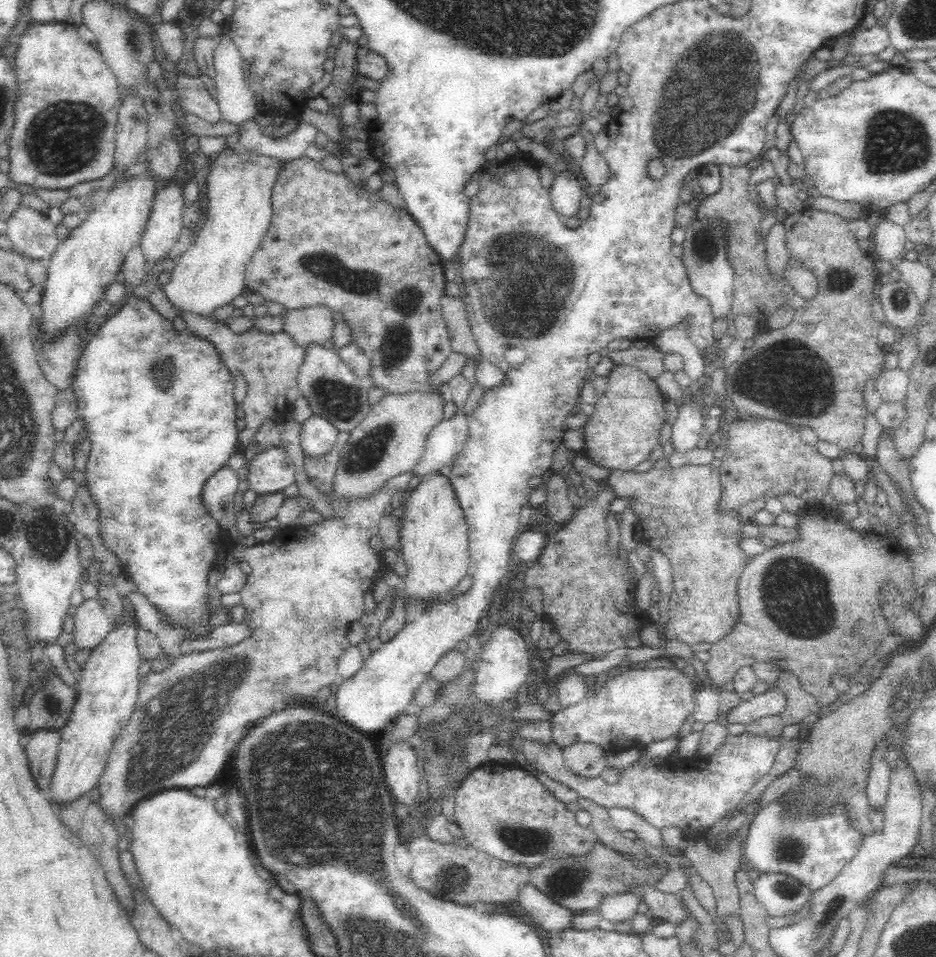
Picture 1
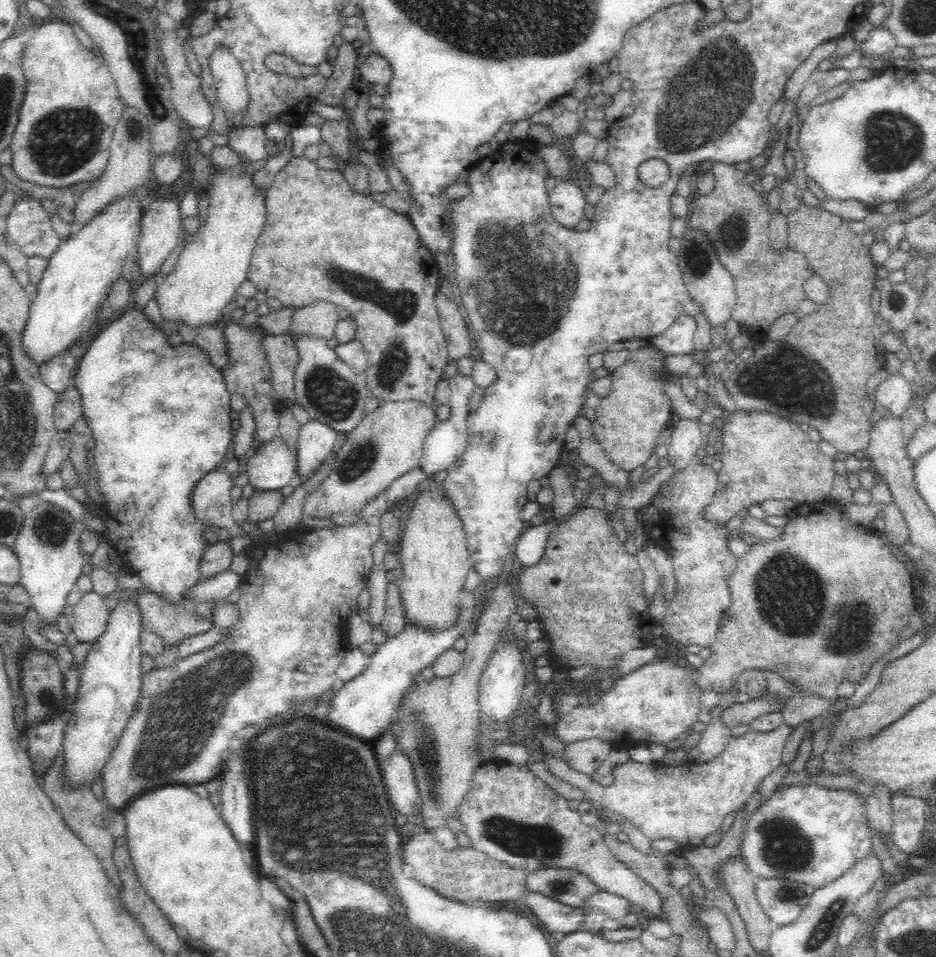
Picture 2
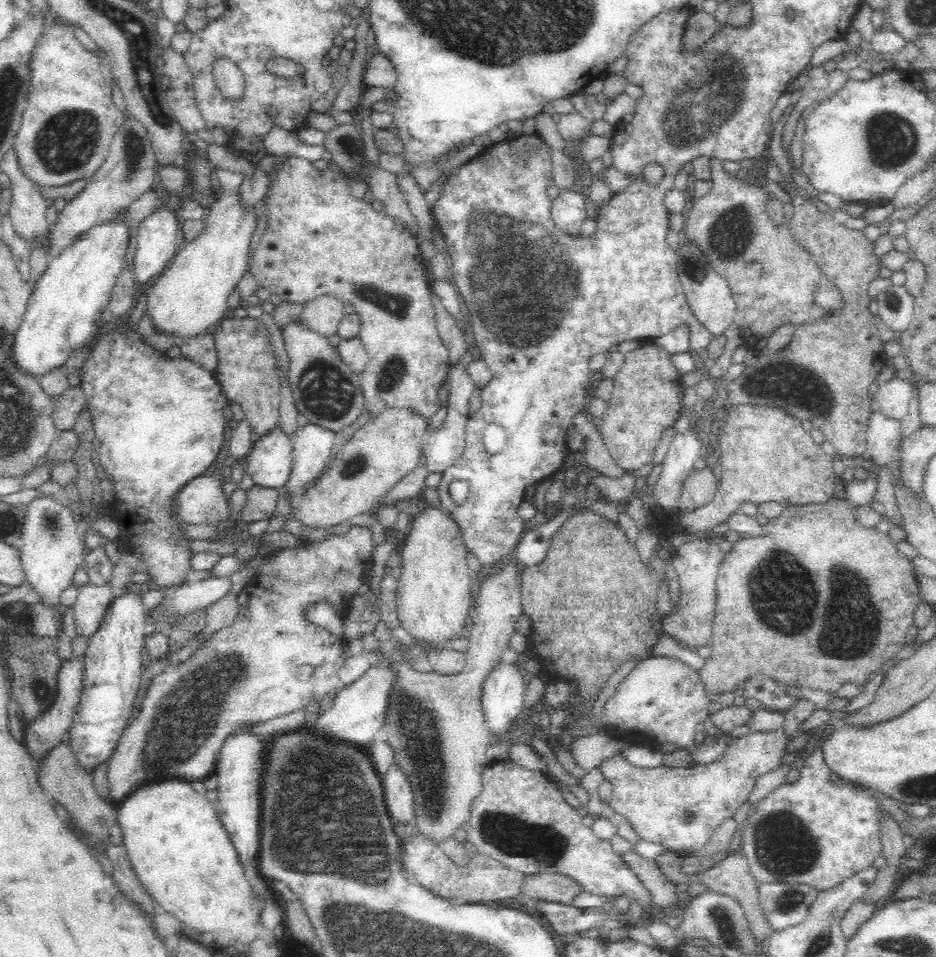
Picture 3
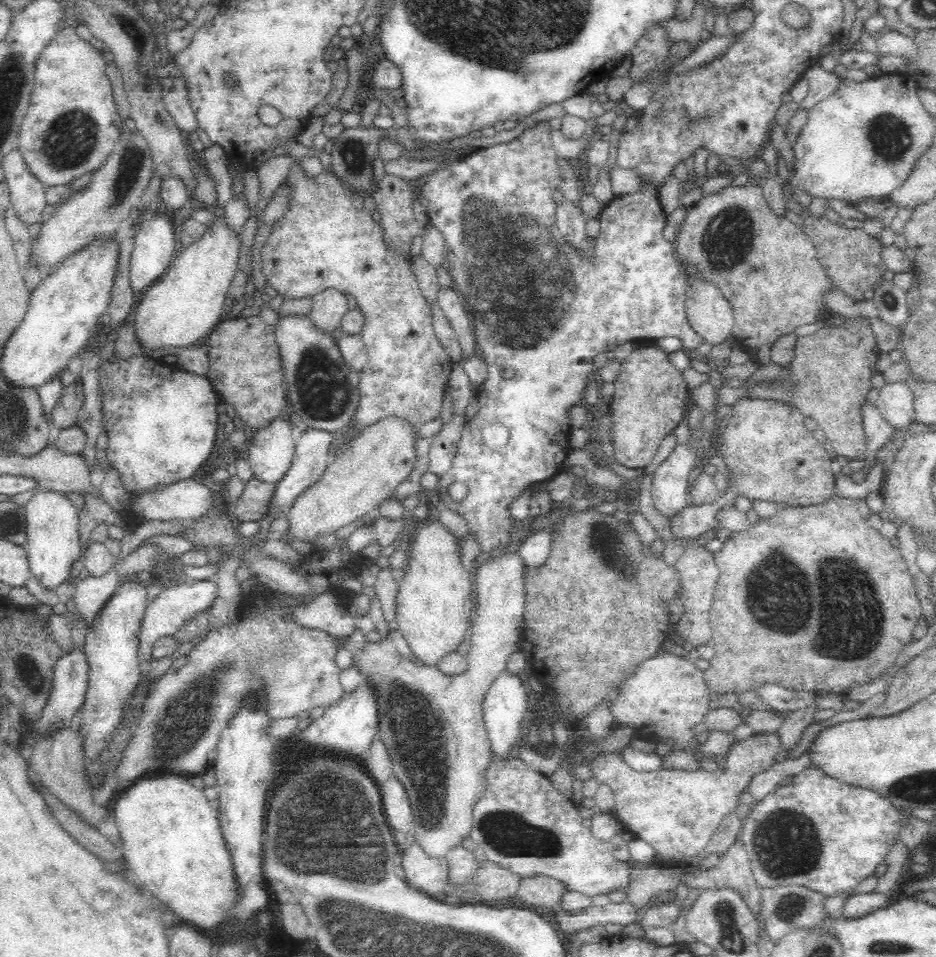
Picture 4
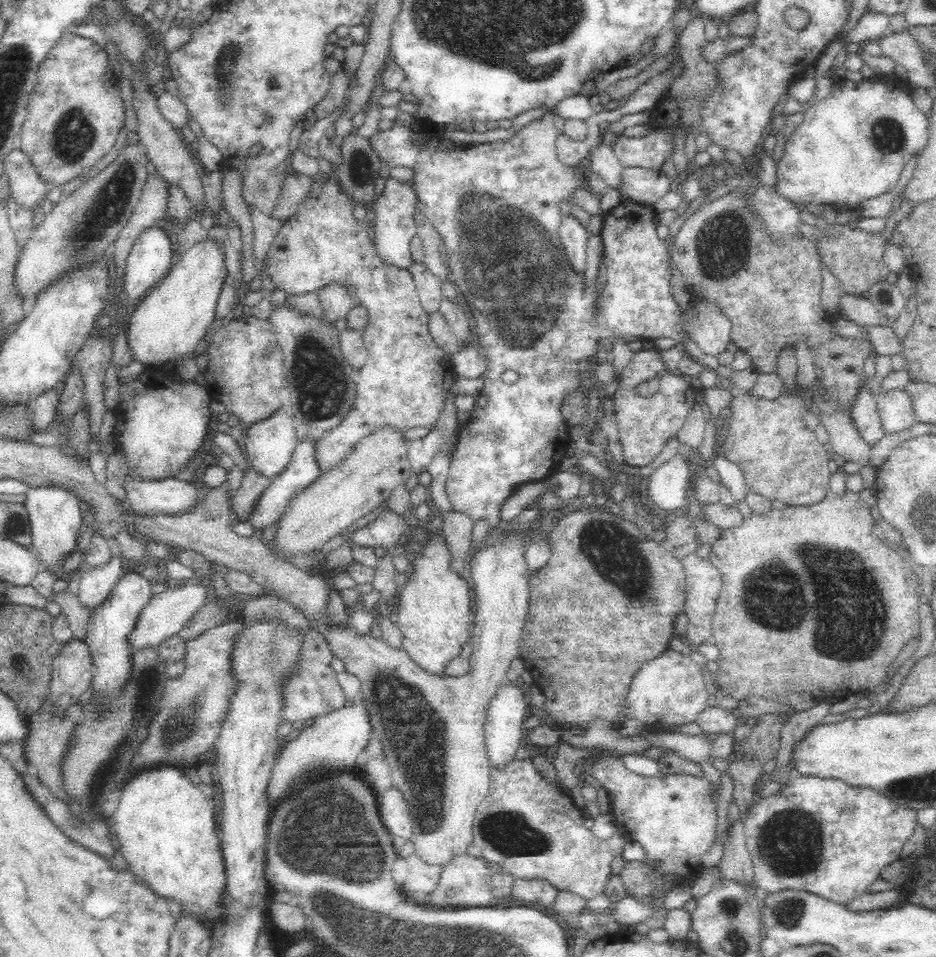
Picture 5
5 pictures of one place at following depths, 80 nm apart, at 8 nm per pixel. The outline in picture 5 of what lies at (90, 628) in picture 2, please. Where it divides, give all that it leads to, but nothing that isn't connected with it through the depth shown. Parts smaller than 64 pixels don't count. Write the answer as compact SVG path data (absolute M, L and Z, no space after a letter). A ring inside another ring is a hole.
M115 552L106 566L102 566L98 570L84 570L80 575L80 586L77 594L78 603L82 604L84 609L92 612L106 601L106 598L127 573L124 562L124 556Z

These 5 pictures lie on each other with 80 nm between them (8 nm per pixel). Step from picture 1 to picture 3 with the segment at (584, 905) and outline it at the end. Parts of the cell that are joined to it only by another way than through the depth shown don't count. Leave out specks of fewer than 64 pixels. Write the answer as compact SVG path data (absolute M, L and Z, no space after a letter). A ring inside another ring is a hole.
M538 872L525 876L521 894L522 898L544 899L572 905L582 892L582 883L568 874Z

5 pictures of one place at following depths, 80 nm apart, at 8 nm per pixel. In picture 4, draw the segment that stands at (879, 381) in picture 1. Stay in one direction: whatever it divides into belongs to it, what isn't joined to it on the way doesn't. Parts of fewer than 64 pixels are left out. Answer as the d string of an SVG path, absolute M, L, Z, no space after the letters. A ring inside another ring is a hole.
M890 382L880 388L875 407L886 421L902 428L914 421L914 396L906 382Z

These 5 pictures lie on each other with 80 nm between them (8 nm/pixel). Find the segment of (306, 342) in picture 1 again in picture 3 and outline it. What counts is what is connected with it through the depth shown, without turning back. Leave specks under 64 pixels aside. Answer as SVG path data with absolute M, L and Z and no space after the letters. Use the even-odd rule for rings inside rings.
M319 296L303 305L296 321L300 326L328 338L336 334L338 323L343 316L341 302L331 296Z

